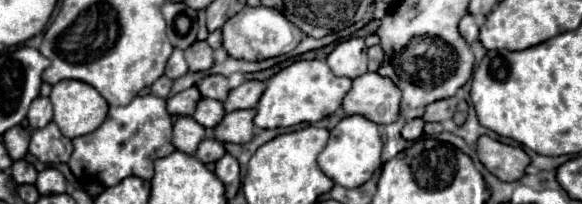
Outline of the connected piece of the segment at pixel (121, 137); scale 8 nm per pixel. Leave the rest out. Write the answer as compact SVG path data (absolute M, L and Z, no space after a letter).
M136 96L128 106L110 108L104 124L84 136L72 140L72 158L68 162L75 178L85 183L85 177L97 179L105 186L116 186L126 176L138 176L150 180L154 174L154 160L172 154L172 118L166 112L166 100L148 96Z

